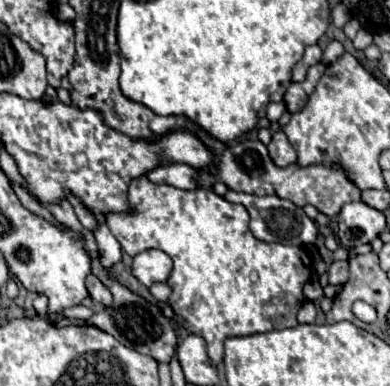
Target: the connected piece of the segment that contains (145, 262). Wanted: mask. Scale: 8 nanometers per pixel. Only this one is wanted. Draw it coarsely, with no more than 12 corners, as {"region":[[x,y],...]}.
{"region":[[158,249],[134,257],[134,277],[146,287],[166,281],[172,259]]}

